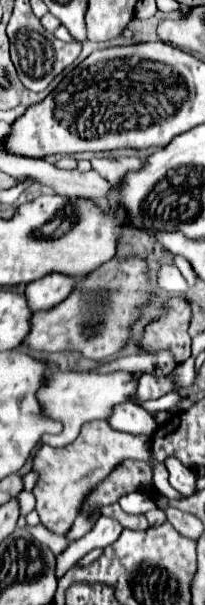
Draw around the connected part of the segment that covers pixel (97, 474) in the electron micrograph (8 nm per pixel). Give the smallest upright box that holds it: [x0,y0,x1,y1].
[33,419,167,535]

